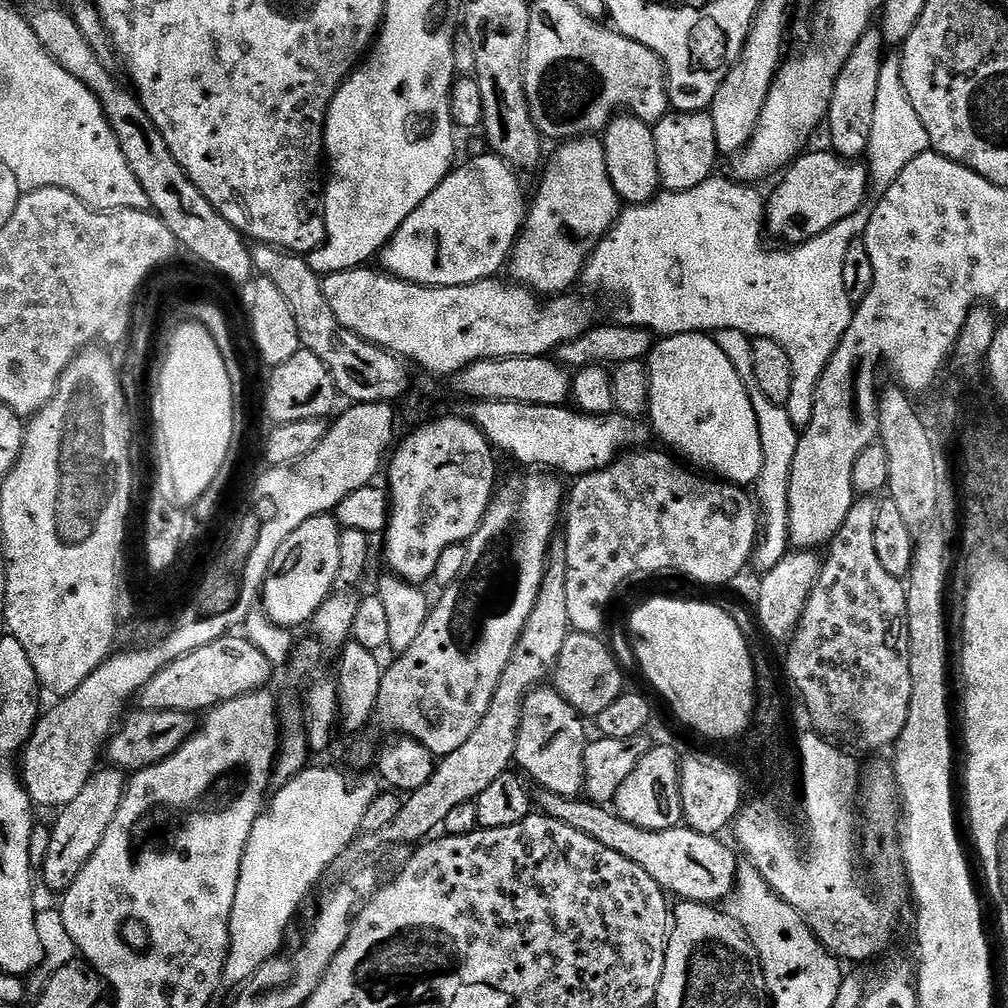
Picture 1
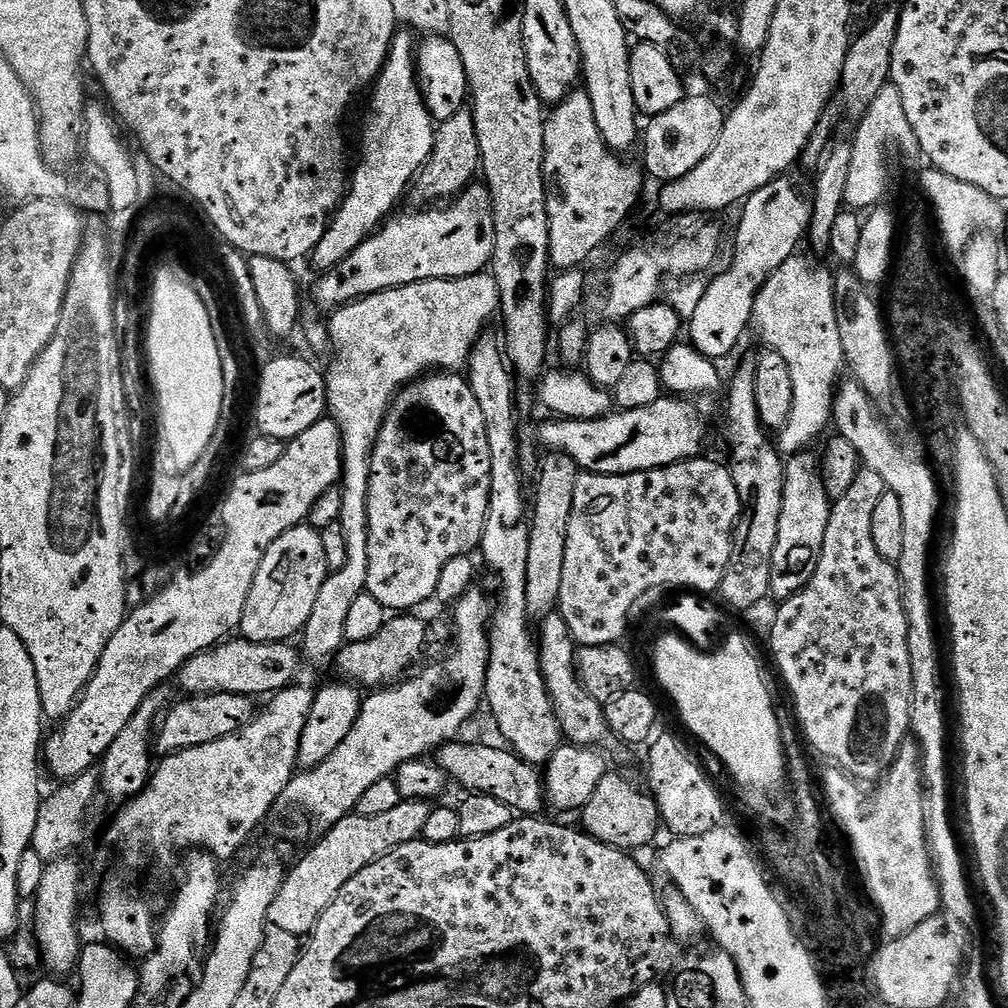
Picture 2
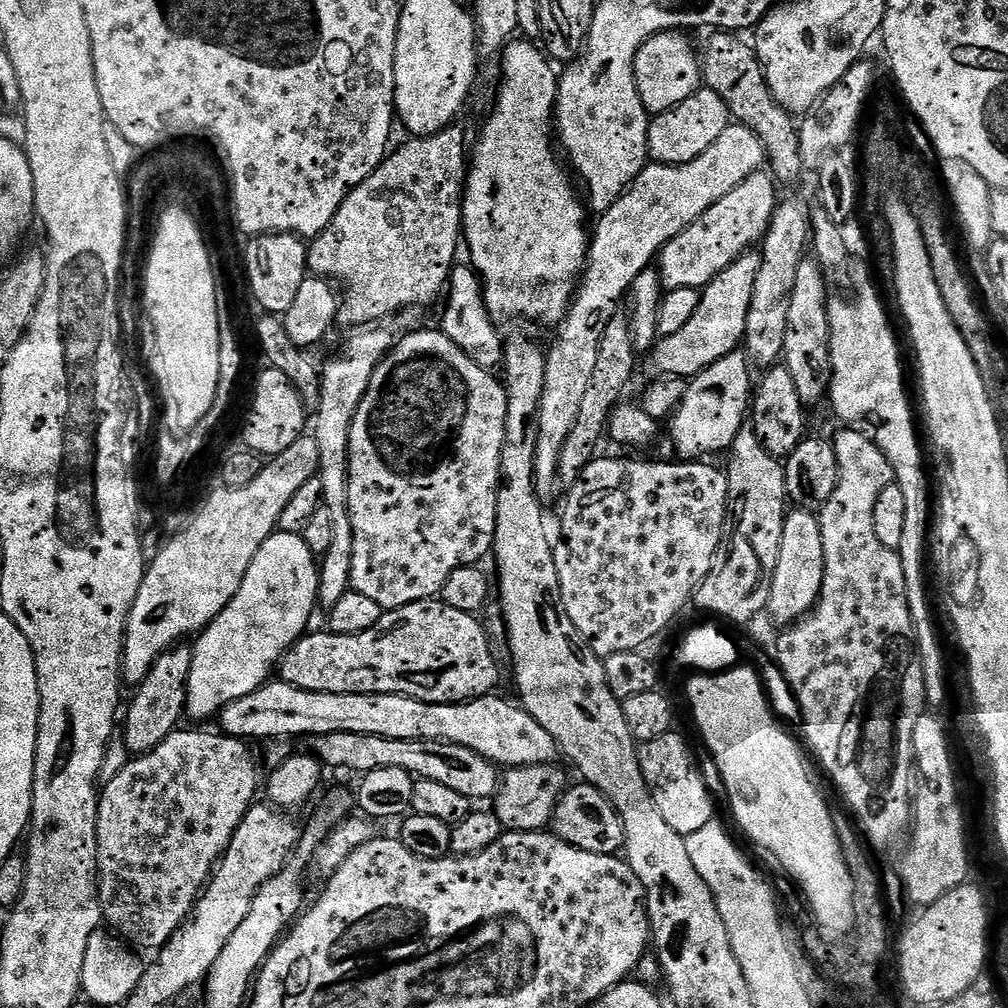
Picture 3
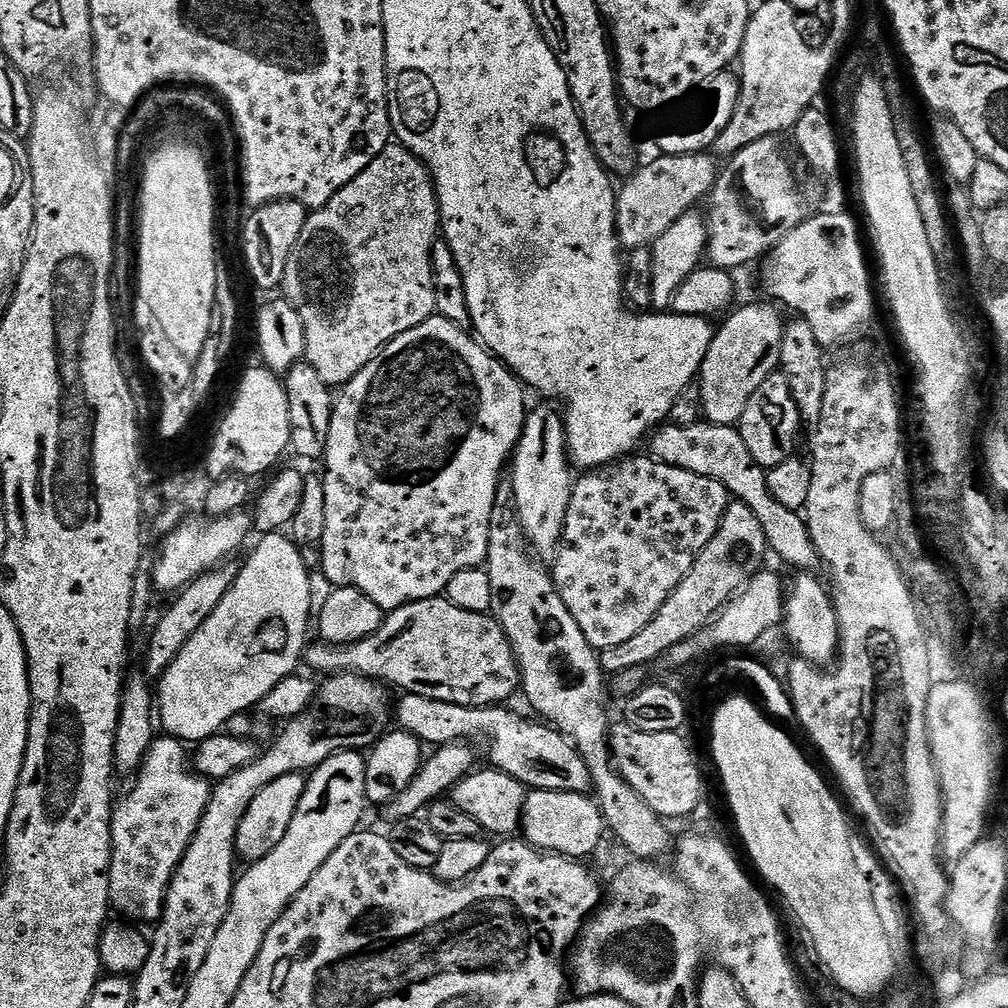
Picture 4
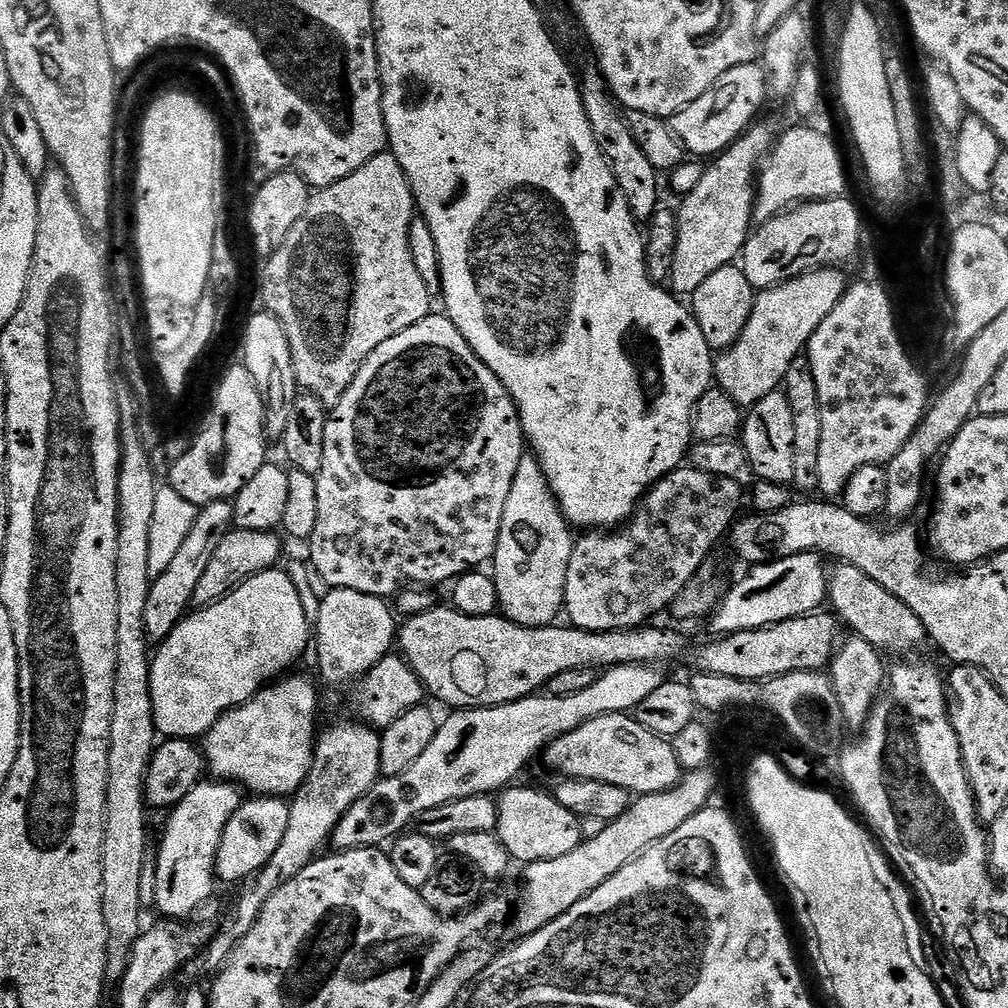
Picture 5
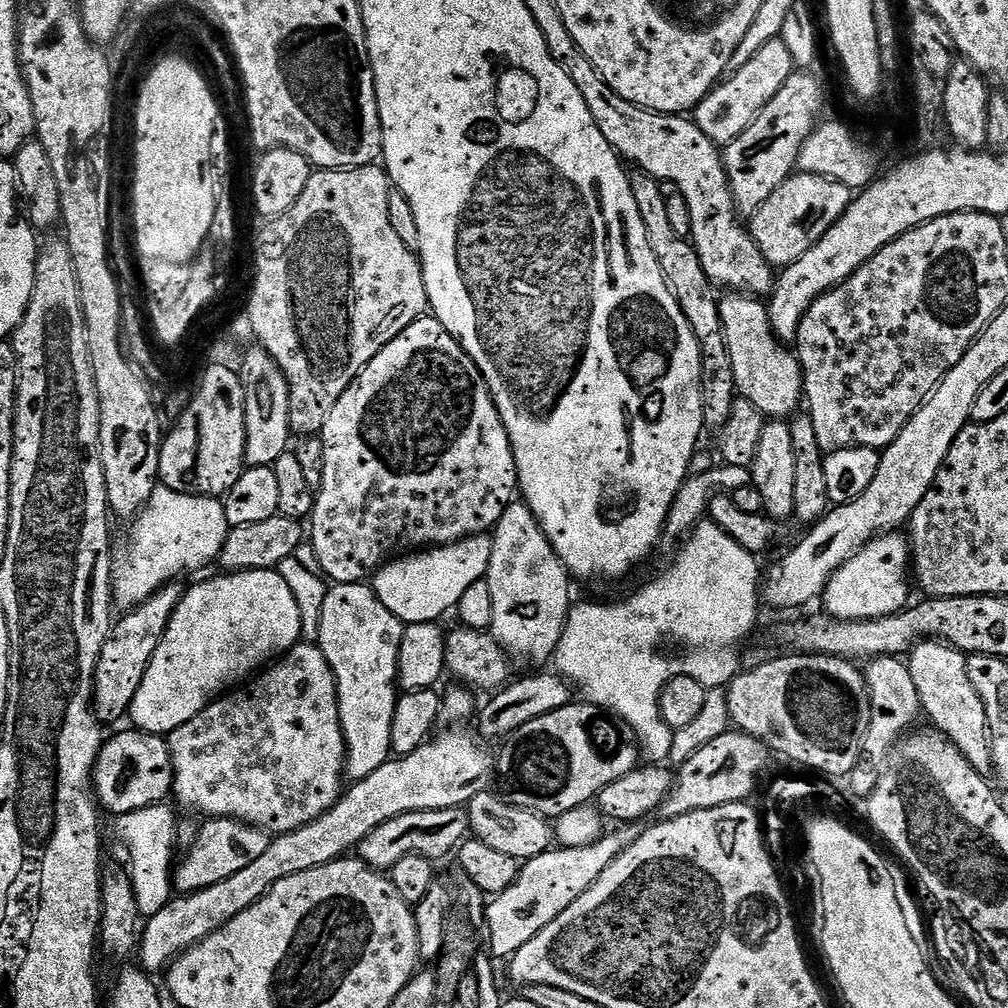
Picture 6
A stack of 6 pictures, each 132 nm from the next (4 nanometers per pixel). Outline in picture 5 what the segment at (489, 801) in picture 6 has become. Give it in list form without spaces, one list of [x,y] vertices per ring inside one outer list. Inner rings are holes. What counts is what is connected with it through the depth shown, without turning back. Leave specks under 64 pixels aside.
[[[509,786],[495,797],[498,810],[496,837],[506,846],[513,861],[527,866],[539,860],[562,858],[562,854],[570,854],[585,839],[582,821],[575,816],[562,802],[556,800],[551,791],[539,792],[536,788],[516,788]]]

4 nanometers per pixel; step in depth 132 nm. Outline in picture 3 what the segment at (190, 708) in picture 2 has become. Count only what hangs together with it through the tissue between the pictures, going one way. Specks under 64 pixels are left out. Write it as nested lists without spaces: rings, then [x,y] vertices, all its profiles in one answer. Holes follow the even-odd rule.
[[[279,678],[269,679],[254,694],[246,694],[246,698],[238,698],[238,702],[230,702],[218,713],[219,727],[223,735],[235,736],[237,740],[267,742],[281,738],[297,738],[305,736],[325,736],[335,732],[346,734],[370,734],[385,736],[399,740],[445,740],[458,746],[466,746],[466,750],[474,750],[474,754],[482,754],[492,764],[501,769],[525,768],[535,764],[551,764],[558,756],[556,739],[549,734],[546,726],[542,726],[519,703],[511,704],[503,700],[500,694],[483,696],[477,700],[468,700],[465,704],[431,704],[418,698],[410,698],[402,694],[375,692],[374,694],[330,694],[302,690],[298,686],[288,684]]]

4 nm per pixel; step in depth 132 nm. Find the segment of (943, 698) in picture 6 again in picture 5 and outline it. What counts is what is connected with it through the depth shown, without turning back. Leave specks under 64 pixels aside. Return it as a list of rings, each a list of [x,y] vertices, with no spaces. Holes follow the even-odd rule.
[[[840,562],[836,566],[836,569],[831,569],[828,577],[827,599],[830,604],[832,600],[831,611],[847,627],[849,624],[855,635],[868,640],[884,654],[888,654],[888,651],[912,652],[920,643],[925,642],[923,624],[905,602],[884,590],[878,582],[868,577],[862,570],[856,569],[854,565]]]

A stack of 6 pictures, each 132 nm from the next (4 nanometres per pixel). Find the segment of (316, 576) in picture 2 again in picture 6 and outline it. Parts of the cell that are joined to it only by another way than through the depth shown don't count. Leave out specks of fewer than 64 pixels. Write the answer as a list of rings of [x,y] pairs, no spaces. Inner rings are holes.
[[[250,570],[249,572],[230,572],[219,574],[213,580],[204,580],[201,584],[189,587],[184,597],[178,602],[170,622],[166,626],[166,632],[162,634],[162,640],[158,642],[158,650],[154,650],[154,658],[150,658],[150,666],[146,666],[146,674],[142,678],[142,686],[138,686],[138,694],[134,694],[134,702],[130,709],[130,720],[135,727],[142,732],[152,732],[156,736],[167,737],[169,732],[178,730],[178,726],[186,726],[190,718],[194,718],[207,704],[225,695],[229,690],[243,685],[249,678],[255,677],[265,666],[271,665],[290,651],[295,644],[301,643],[302,618],[299,617],[298,605],[294,602],[293,594],[290,594],[289,586],[280,577],[276,570]]]

